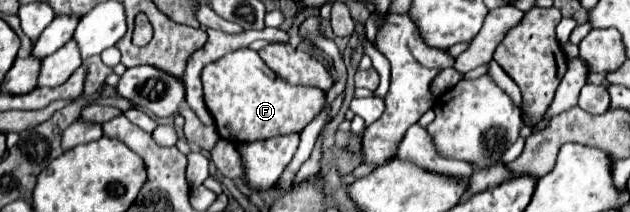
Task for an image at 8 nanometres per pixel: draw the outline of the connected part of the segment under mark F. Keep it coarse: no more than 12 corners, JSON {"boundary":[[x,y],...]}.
{"boundary":[[251,48],[205,66],[229,142],[301,132],[325,92],[291,86]]}

